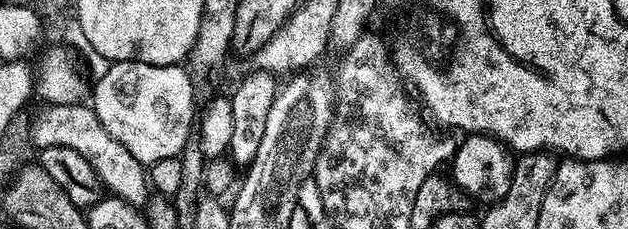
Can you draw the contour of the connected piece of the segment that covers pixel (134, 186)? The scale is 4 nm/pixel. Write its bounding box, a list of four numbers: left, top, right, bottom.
[36,102,151,208]

